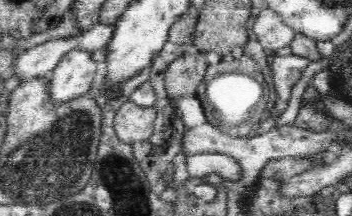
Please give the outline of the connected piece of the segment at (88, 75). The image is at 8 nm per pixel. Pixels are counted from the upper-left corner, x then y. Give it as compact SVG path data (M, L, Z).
M77 49L67 52L48 74L51 76L51 96L59 103L87 95L97 77L96 67L97 63L91 59L91 52Z

